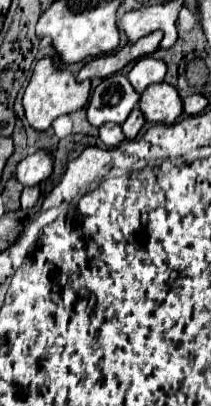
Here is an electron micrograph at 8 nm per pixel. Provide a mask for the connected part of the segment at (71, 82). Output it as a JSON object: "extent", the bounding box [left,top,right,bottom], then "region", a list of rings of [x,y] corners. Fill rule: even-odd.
{"extent":[23,58,89,130],"region":[[[41,58],[33,68],[29,86],[23,96],[27,122],[35,130],[47,130],[57,116],[81,110],[87,104],[87,98],[89,98],[89,82],[87,80],[77,82],[77,78],[71,70],[55,66],[55,62],[51,58]]]}

